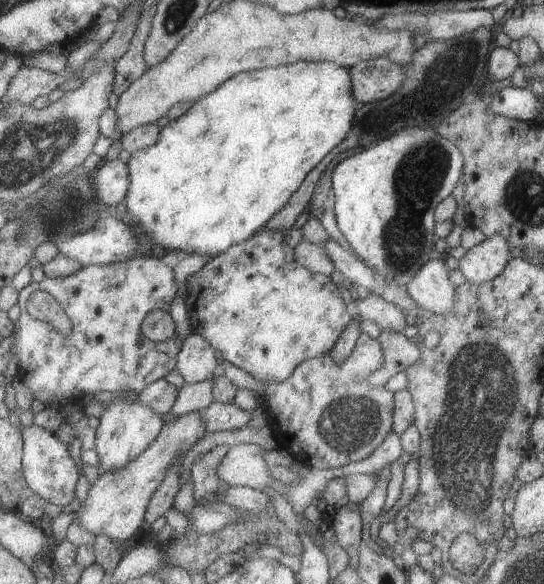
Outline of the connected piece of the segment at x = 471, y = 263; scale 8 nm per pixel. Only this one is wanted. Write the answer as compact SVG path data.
M494 234L465 251L458 260L458 270L473 284L493 280L512 258L508 247L500 234Z

